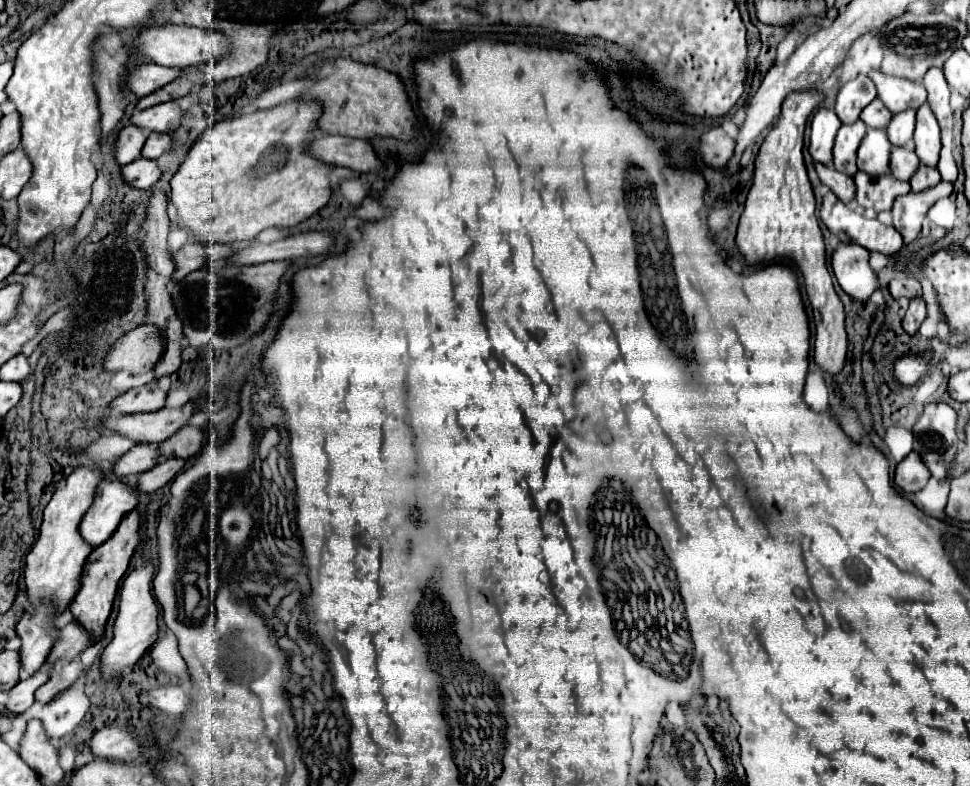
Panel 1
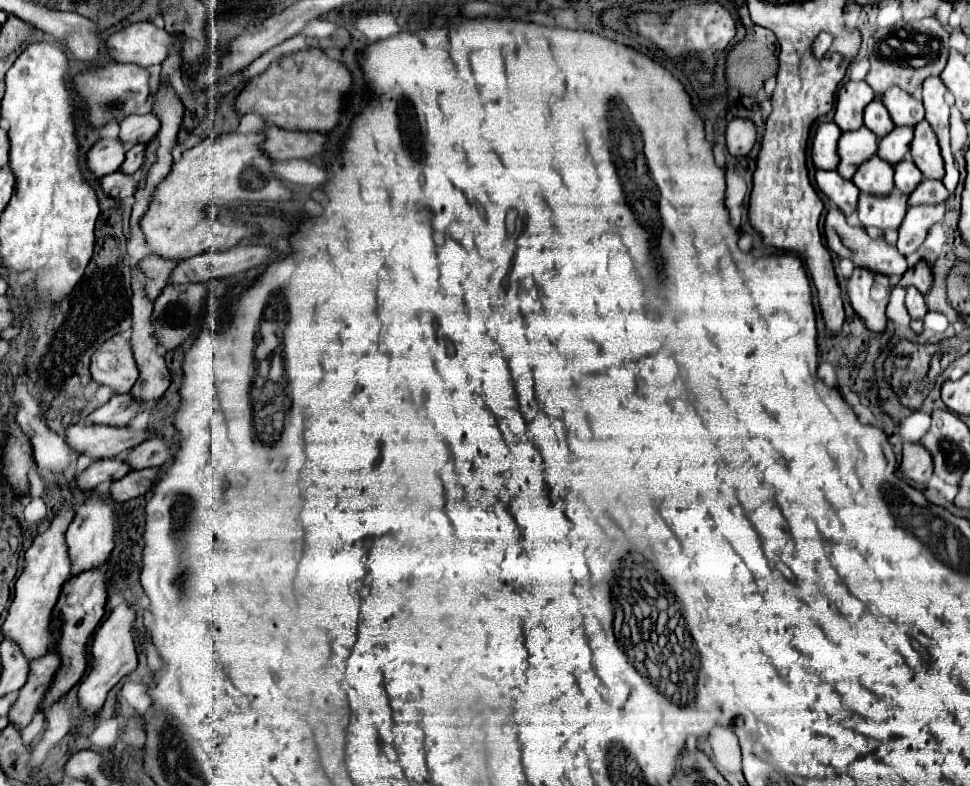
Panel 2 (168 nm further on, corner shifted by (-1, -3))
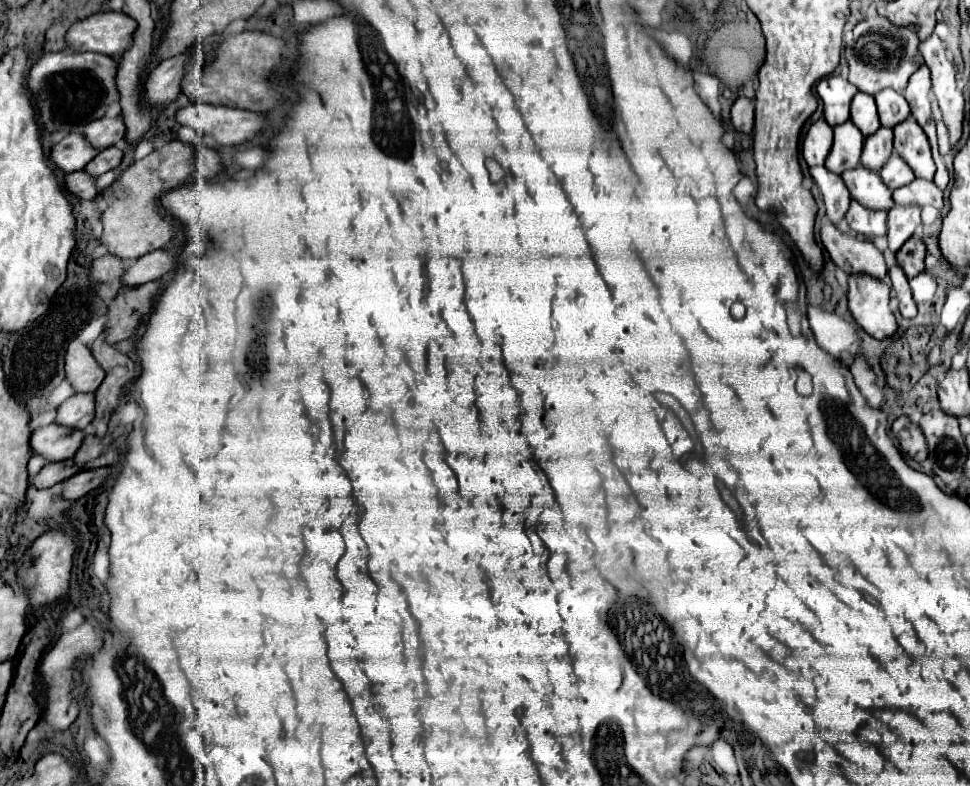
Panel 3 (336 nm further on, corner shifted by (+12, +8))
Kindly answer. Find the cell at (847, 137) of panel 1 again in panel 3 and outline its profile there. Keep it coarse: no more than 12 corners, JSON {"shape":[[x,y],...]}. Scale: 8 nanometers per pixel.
{"shape":[[852,121],[834,127],[826,169],[840,175],[860,163],[864,137]]}

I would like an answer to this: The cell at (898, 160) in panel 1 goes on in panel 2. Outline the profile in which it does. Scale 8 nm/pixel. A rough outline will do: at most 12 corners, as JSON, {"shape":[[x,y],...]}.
{"shape":[[911,158],[895,164],[895,188],[911,194],[923,174]]}

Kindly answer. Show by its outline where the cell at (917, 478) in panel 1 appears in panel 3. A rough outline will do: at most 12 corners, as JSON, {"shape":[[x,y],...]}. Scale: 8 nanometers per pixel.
{"shape":[[908,417],[892,423],[892,437],[916,463],[928,457],[926,439]]}

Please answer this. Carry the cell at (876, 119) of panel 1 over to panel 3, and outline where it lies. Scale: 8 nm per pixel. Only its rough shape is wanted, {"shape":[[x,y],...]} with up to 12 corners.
{"shape":[[858,91],[850,119],[864,137],[880,129],[874,97]]}

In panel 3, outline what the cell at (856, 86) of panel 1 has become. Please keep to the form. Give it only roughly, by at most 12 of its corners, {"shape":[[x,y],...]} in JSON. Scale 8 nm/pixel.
{"shape":[[842,75],[816,85],[828,125],[850,119],[856,87]]}

